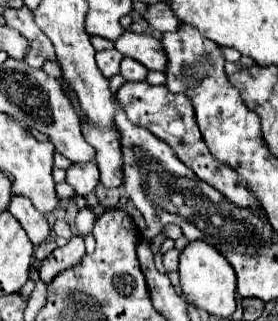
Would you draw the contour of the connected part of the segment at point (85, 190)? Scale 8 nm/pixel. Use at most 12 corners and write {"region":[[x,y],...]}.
{"region":[[96,161],[72,163],[66,183],[82,197],[98,185]]}

